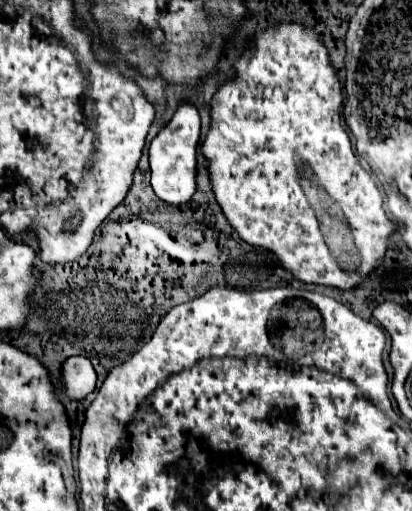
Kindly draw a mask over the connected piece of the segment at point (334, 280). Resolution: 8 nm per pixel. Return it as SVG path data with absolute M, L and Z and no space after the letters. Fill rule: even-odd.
M286 22L286 24L278 24L278 26L270 26L266 30L256 32L254 36L254 44L256 44L256 52L250 54L250 58L246 56L244 60L236 60L234 62L234 78L226 80L214 94L212 102L210 102L210 130L206 134L206 140L202 142L202 156L206 158L206 168L208 168L208 176L210 176L210 184L212 184L212 192L216 196L216 202L222 210L222 214L226 216L228 224L238 232L238 236L248 242L254 248L266 250L270 252L278 266L288 270L294 278L298 278L304 284L322 284L322 286L330 286L330 288L338 288L338 290L354 290L358 288L368 276L376 274L378 268L384 262L386 256L386 246L390 236L396 232L396 224L392 220L388 220L388 216L384 214L382 208L382 196L374 184L374 180L370 178L370 174L362 168L358 156L352 150L352 142L348 132L342 128L342 84L340 78L336 74L336 68L330 64L330 56L328 56L328 48L324 46L324 42L320 40L320 36L302 24L296 22ZM332 240L350 240L350 244L334 244L334 252L332 252ZM350 274L358 274L358 278L350 278Z

